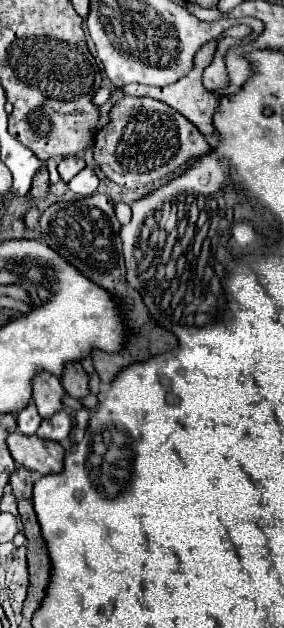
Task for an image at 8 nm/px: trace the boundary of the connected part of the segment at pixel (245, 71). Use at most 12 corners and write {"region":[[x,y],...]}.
{"region":[[240,56],[226,58],[228,82],[242,86],[250,66]]}

